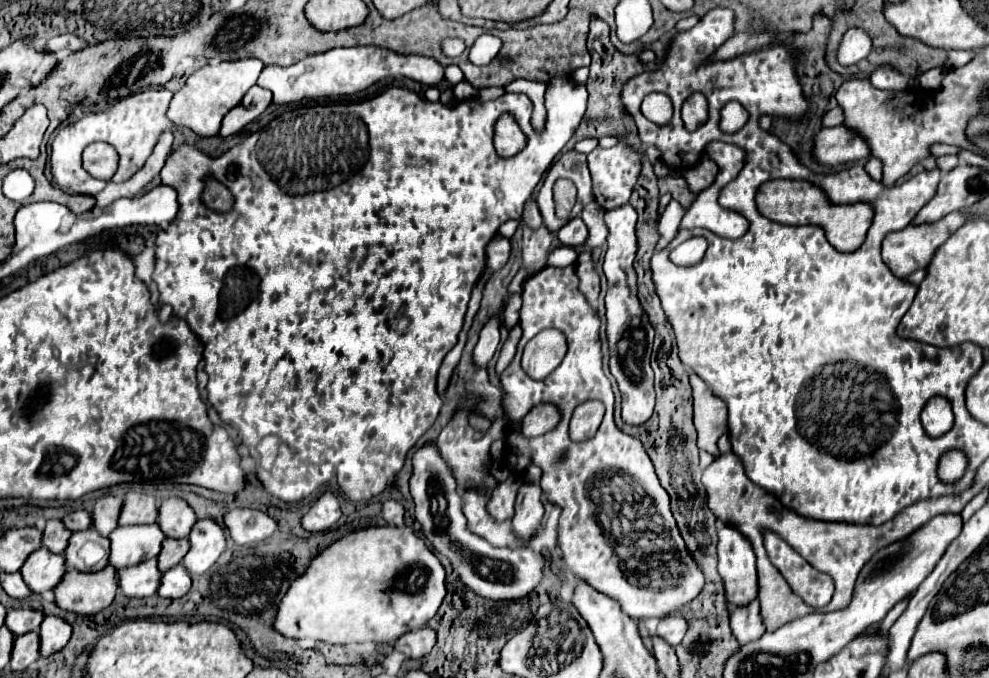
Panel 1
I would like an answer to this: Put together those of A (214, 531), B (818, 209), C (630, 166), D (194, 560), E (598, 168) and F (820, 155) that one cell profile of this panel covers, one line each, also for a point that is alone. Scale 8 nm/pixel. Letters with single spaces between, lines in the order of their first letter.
A D
B
C E
F

